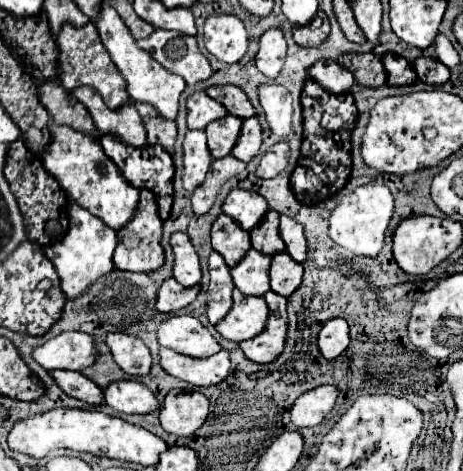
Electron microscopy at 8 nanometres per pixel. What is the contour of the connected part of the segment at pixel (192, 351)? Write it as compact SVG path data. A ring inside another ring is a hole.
M173 315L157 329L157 341L161 347L175 349L189 357L211 357L221 351L221 345L213 335L191 315Z

